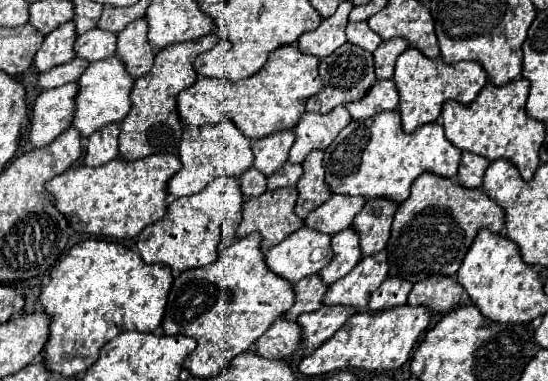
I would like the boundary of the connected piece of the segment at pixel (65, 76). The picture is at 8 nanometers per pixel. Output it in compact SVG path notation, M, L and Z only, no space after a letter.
M75 57L69 63L63 63L59 67L53 67L49 71L41 73L39 75L39 85L43 89L49 89L49 87L59 87L59 85L65 85L65 83L77 81L87 67L89 67L89 61L85 61L83 57Z

